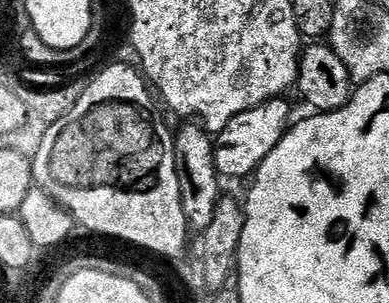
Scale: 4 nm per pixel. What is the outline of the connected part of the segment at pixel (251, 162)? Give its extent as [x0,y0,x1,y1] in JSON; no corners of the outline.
[214,96,292,180]

